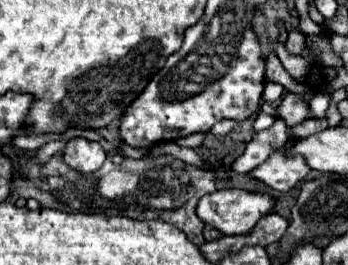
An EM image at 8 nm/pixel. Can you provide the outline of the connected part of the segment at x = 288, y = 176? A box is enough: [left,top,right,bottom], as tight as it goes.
[251,152,309,192]

